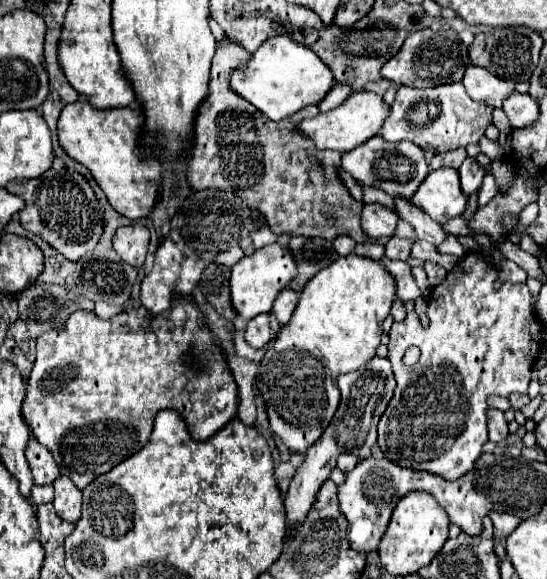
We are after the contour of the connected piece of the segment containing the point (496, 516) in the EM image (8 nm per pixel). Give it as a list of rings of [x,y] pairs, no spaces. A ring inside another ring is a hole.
[[[490,512],[490,518],[494,522],[494,550],[498,558],[504,560],[506,558],[506,548],[504,548],[506,538],[520,524],[520,518],[512,514],[500,514],[500,512]]]

